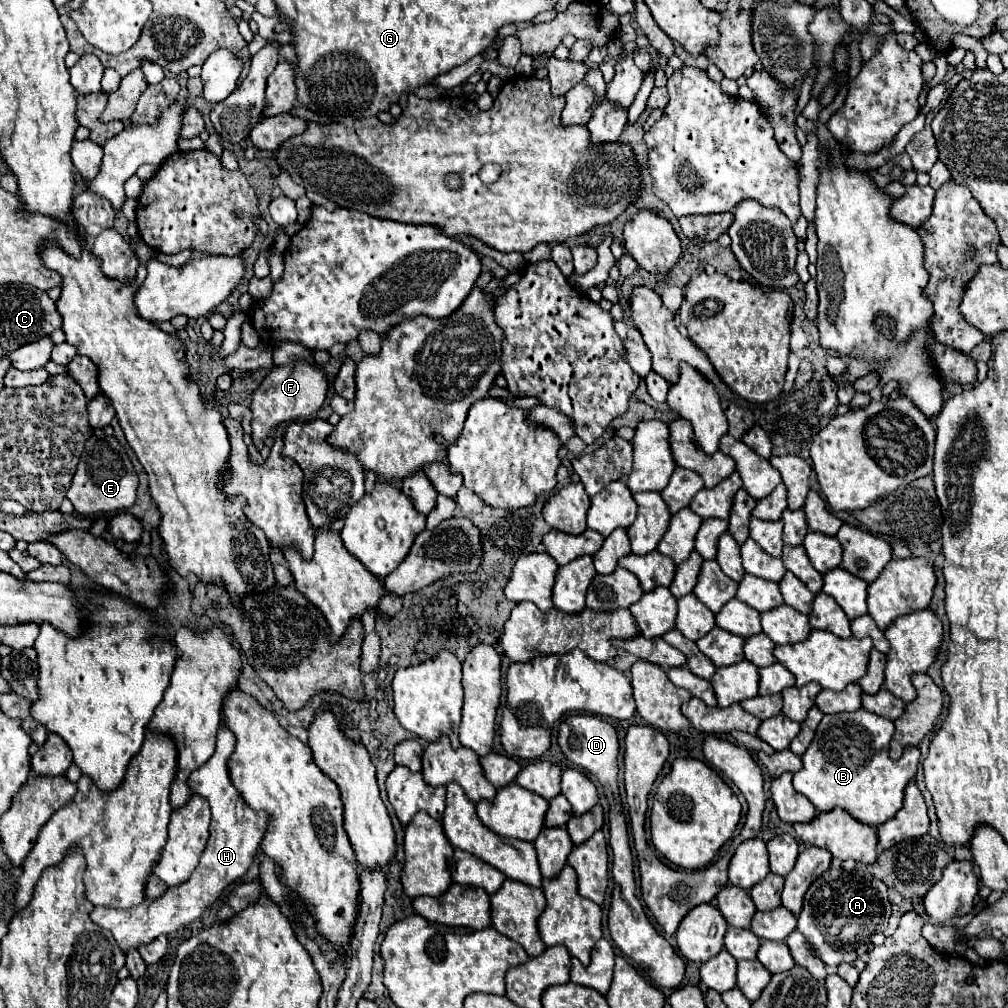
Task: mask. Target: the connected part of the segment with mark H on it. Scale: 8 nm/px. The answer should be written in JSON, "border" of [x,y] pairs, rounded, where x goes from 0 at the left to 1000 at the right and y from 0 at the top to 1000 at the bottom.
{"border":[[[217,722],[215,728],[215,744],[213,748],[193,766],[189,766],[186,778],[191,788],[201,790],[207,800],[209,800],[209,821],[207,821],[207,833],[205,839],[199,847],[199,853],[195,861],[191,863],[189,871],[178,879],[166,881],[158,891],[154,893],[142,893],[142,897],[126,901],[126,903],[116,903],[116,901],[106,901],[106,899],[94,899],[92,905],[88,907],[90,913],[106,921],[116,937],[126,944],[128,940],[136,940],[138,937],[146,937],[154,933],[158,927],[170,927],[186,917],[189,917],[193,911],[201,907],[205,899],[209,899],[217,887],[235,871],[239,871],[245,861],[251,855],[251,847],[257,841],[259,831],[263,829],[265,817],[267,817],[267,806],[263,804],[249,804],[245,796],[239,792],[235,782],[229,776],[225,754],[231,748],[233,742],[233,728],[229,728],[227,722]]]}

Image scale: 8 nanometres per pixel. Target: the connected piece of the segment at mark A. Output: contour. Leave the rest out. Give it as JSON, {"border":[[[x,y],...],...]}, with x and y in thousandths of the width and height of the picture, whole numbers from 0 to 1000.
{"border":[[[822,861],[803,879],[791,923],[820,958],[832,958],[834,954],[846,954],[852,938],[860,938],[866,927],[878,925],[882,909],[884,899],[880,893],[880,879],[874,873]]]}

